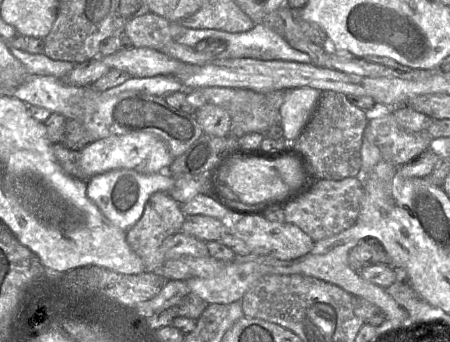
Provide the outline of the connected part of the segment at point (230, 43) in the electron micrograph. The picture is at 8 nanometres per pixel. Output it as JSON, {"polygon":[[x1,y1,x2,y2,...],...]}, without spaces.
{"polygon":[[262,23,255,24,251,30,242,33,229,33,217,29,189,28,181,36,177,37,176,41,182,45,194,48,199,41,204,39,214,39,225,42,226,48,225,51,223,51,223,59,252,58,259,60,286,60,311,64,311,58,308,54,291,47,283,37]]}

